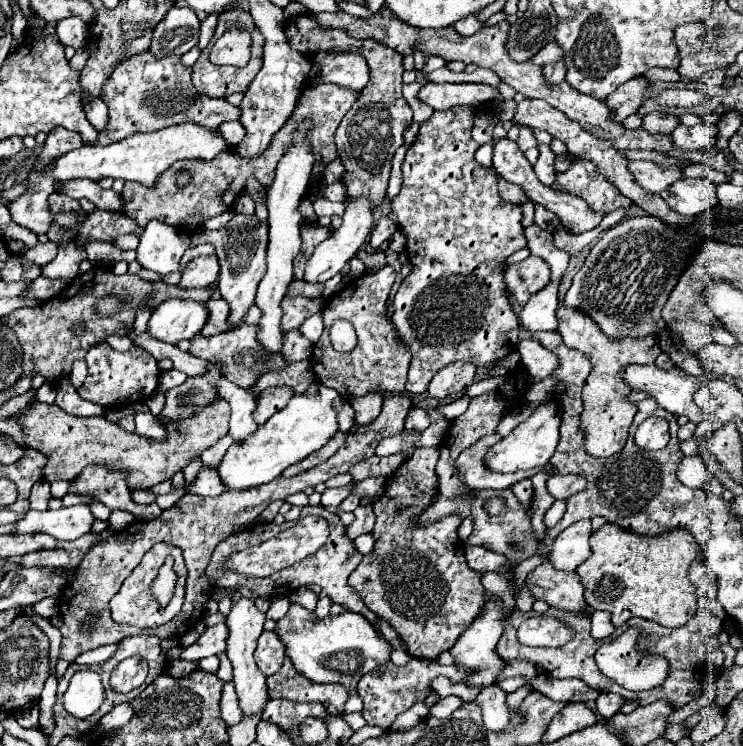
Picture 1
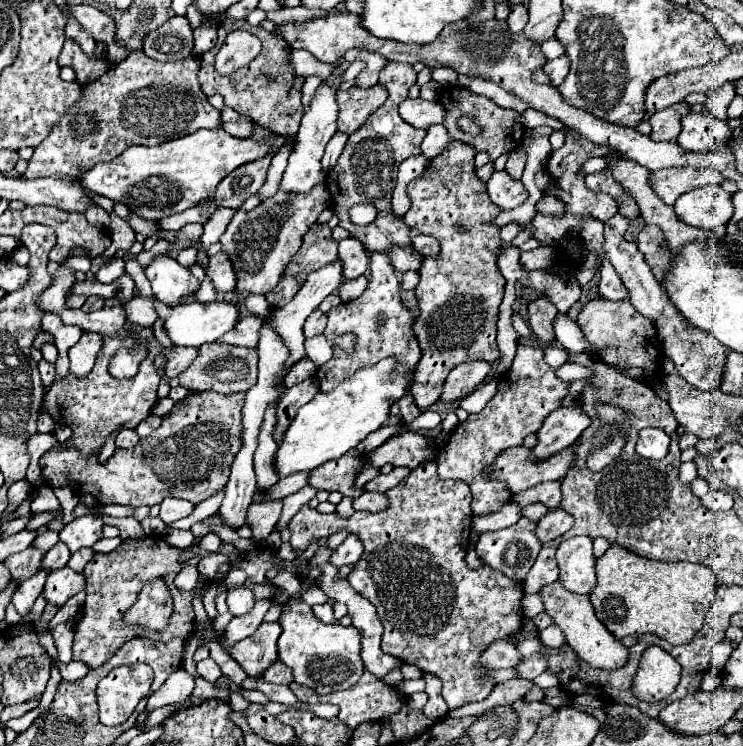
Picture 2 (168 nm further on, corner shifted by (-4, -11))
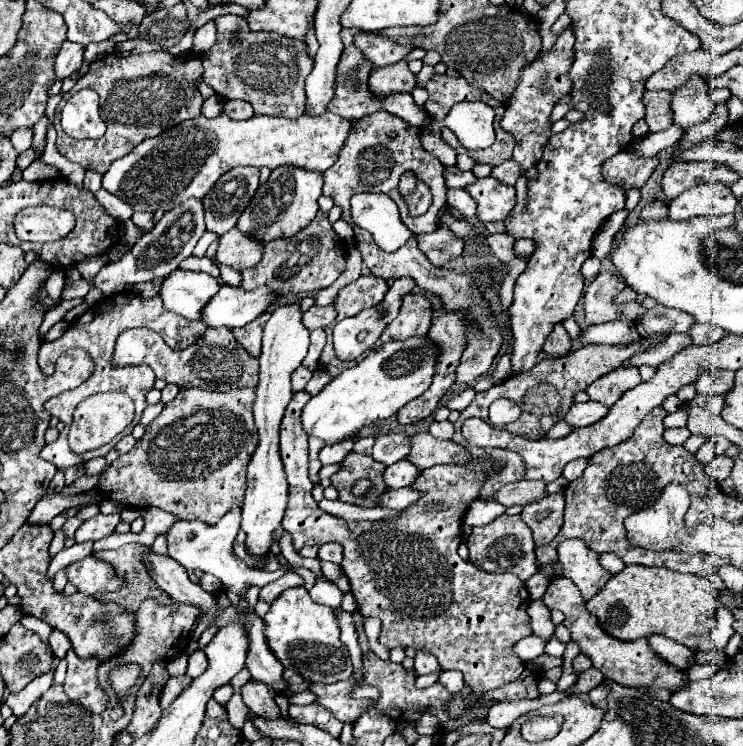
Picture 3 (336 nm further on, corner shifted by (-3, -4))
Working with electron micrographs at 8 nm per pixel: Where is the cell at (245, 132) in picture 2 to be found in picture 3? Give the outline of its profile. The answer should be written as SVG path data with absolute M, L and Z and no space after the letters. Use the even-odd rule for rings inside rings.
M245 100L225 102L225 112L227 112L229 118L233 118L233 120L247 120L247 118L253 116L253 108L251 108L251 104L247 104Z

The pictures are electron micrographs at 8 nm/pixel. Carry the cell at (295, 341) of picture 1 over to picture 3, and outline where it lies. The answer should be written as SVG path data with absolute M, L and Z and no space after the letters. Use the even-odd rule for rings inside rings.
M299 366L299 368L293 372L293 376L291 376L293 392L299 392L299 390L303 390L303 388L305 388L305 384L311 380L311 376L313 376L313 372L311 372L309 368L305 368L305 366Z

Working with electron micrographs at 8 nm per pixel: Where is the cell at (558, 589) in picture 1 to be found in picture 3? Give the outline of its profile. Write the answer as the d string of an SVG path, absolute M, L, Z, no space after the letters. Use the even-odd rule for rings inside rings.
M567 578L551 580L543 596L543 602L549 608L561 610L565 614L563 624L571 630L571 640L575 640L581 646L581 652L593 660L593 666L599 668L607 680L617 682L621 686L629 686L629 688L651 688L651 690L667 688L669 692L677 692L679 688L685 688L689 684L687 672L663 662L663 658L649 646L647 638L639 638L635 642L621 642L605 634L599 628L595 616L589 616L585 602L581 598L581 592L577 590L575 584L571 584L571 580Z

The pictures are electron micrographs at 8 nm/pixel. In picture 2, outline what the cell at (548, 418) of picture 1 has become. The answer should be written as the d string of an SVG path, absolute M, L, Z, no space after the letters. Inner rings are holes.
M558 407L552 411L542 427L538 429L536 437L538 443L530 449L534 461L544 461L566 447L570 447L580 433L590 425L590 417L580 407Z

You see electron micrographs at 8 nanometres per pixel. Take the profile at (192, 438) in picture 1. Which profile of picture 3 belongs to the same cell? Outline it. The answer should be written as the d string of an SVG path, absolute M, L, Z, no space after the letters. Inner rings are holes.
M189 388L189 390L181 390L177 394L177 398L167 404L163 408L163 412L155 418L155 422L151 422L143 434L143 438L131 448L131 452L119 456L109 468L107 472L101 476L99 484L97 484L97 490L111 498L111 500L117 500L121 504L161 504L161 506L155 506L155 508L161 508L173 516L177 516L179 520L201 520L205 524L217 524L231 508L241 508L243 504L243 496L245 496L245 488L247 488L247 464L259 444L259 436L255 432L255 422L253 422L253 400L255 400L255 388L241 388L241 390L231 390L231 392L209 392L209 390L201 390L201 388Z

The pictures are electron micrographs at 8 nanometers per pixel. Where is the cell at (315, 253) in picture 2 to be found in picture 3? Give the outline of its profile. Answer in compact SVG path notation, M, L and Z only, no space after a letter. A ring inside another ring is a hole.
M317 212L315 220L299 230L291 238L279 238L265 246L263 258L255 268L247 268L241 272L241 288L247 290L257 288L261 284L267 284L277 294L301 294L301 292L313 292L331 286L341 272L345 270L345 244L335 234L331 222L327 220L325 212Z

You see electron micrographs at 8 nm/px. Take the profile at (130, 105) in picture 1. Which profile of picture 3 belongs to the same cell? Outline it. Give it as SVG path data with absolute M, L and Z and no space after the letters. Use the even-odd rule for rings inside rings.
M165 50L127 58L107 54L91 62L87 76L73 86L69 96L83 88L95 90L103 100L101 118L107 124L107 132L99 140L75 140L65 134L65 130L59 124L59 114L55 114L53 124L57 130L57 150L71 162L81 164L85 170L105 174L109 164L127 156L127 152L131 152L145 138L155 138L163 130L201 114L203 96L195 86L195 80L201 76L203 66L199 56L195 54L173 56Z

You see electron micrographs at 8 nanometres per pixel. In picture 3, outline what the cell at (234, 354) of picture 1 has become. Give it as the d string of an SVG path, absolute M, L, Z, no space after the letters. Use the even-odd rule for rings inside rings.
M147 328L125 330L115 346L113 356L115 366L125 364L147 364L153 368L155 376L177 384L179 390L185 388L215 388L219 392L229 392L231 388L247 388L257 386L259 382L259 360L249 356L241 344L235 340L229 328L207 328L199 342L191 344L185 350L171 350L163 338Z

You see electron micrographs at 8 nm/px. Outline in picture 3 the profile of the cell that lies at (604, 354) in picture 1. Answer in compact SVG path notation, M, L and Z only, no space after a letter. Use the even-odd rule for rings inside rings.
M599 272L595 280L585 288L583 294L583 308L585 308L585 320L587 324L603 324L607 320L629 320L635 322L645 308L639 302L615 306L611 300L617 292L625 288L625 282L621 282L611 272Z

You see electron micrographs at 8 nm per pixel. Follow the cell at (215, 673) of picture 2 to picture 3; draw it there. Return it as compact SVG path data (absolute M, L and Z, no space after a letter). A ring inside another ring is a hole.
M197 650L189 656L189 666L187 666L187 676L189 678L197 678L201 676L201 672L207 668L207 656L203 654L203 650Z

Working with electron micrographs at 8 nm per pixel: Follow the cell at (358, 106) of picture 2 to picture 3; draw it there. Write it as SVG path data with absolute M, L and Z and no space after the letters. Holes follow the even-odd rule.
M401 60L391 66L373 70L369 78L371 92L377 96L389 96L393 92L411 92L415 88L415 74L407 68L407 62Z

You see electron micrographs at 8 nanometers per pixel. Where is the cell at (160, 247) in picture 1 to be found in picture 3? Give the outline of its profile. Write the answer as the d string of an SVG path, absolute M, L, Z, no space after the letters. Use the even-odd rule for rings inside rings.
M175 270L165 278L159 296L167 310L177 312L187 320L199 320L203 304L207 304L219 288L219 280L209 274Z

